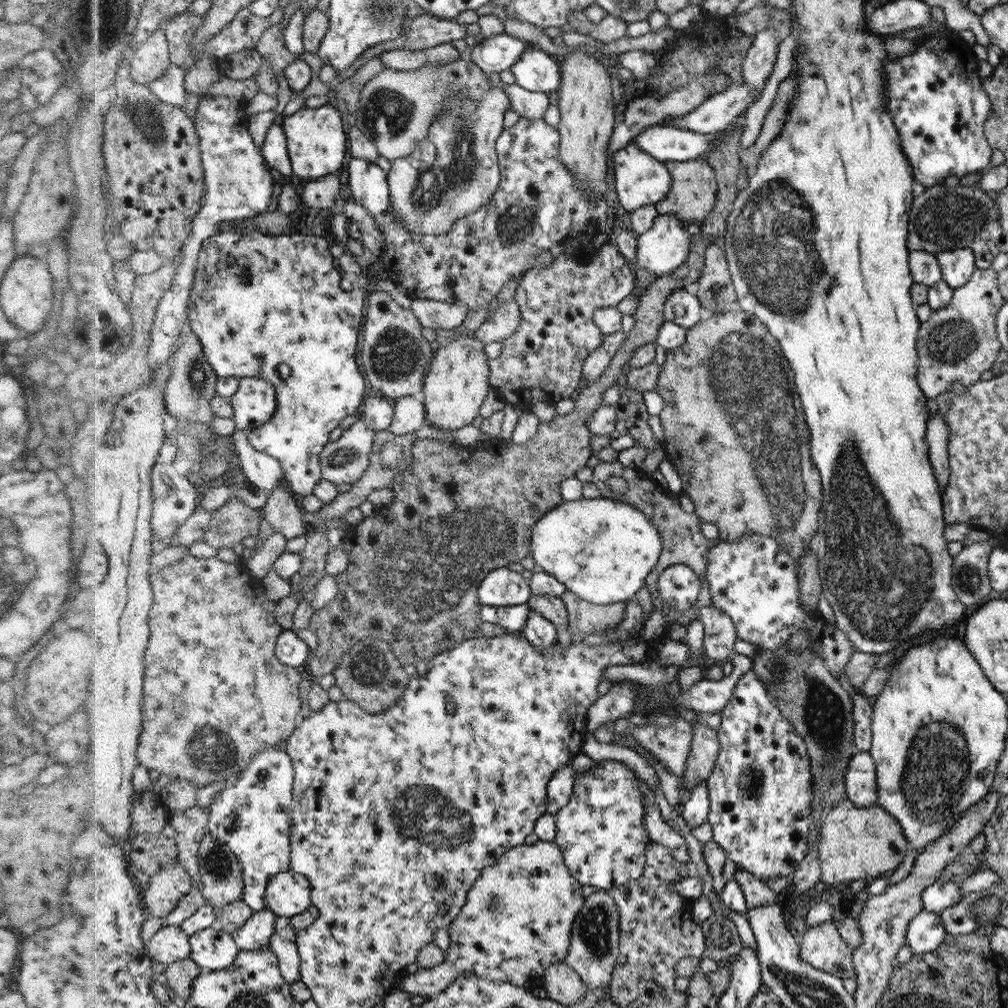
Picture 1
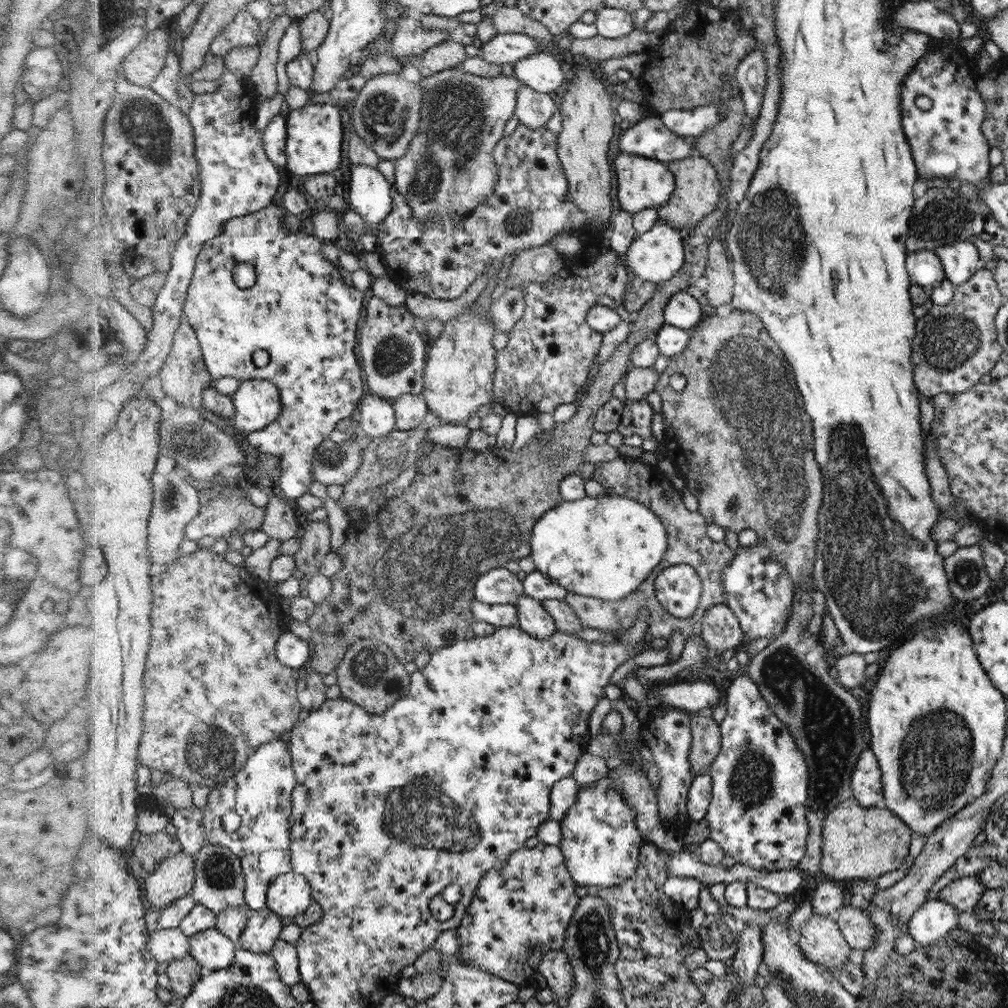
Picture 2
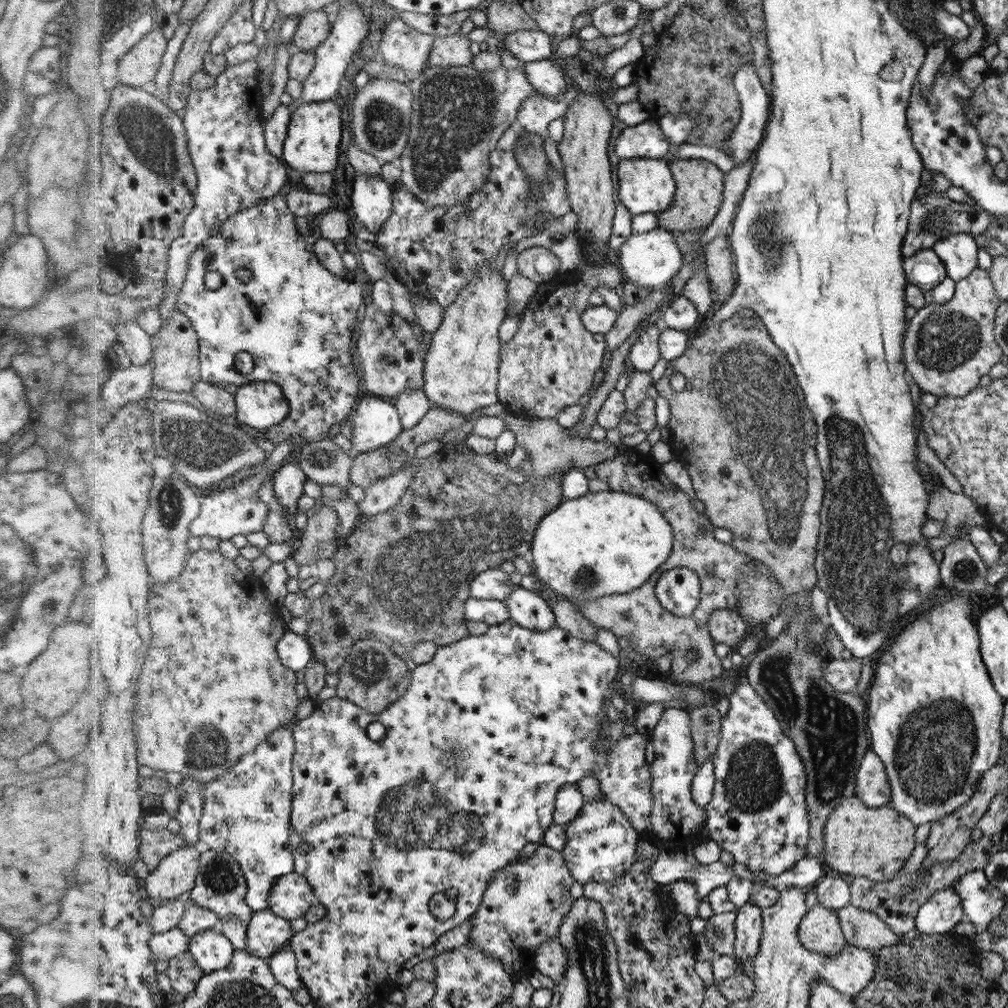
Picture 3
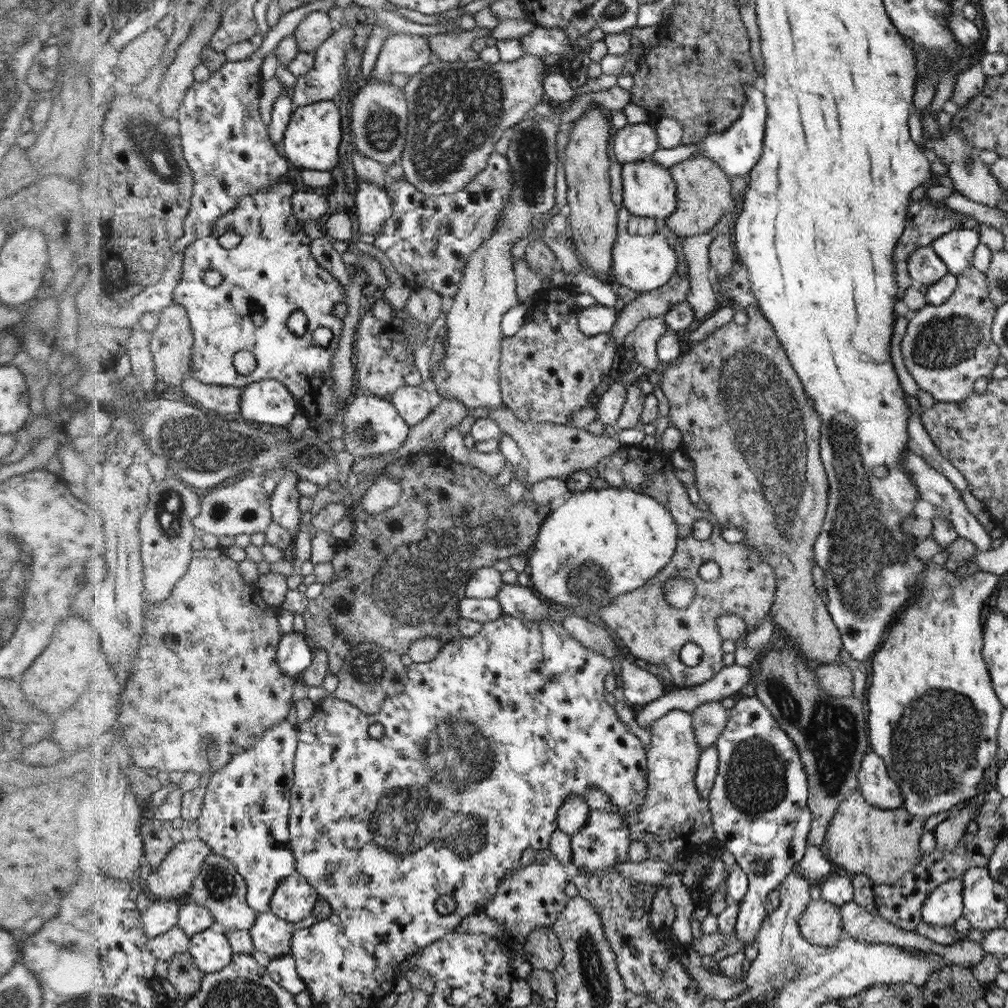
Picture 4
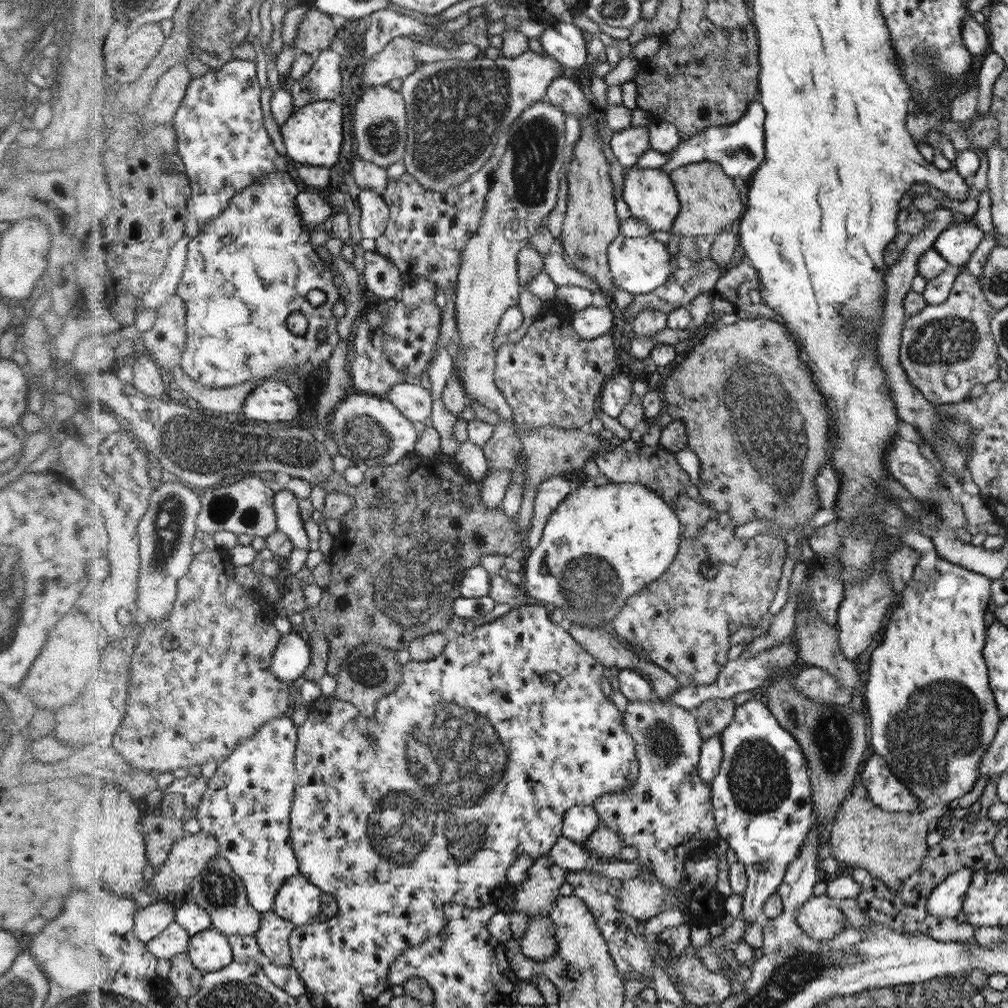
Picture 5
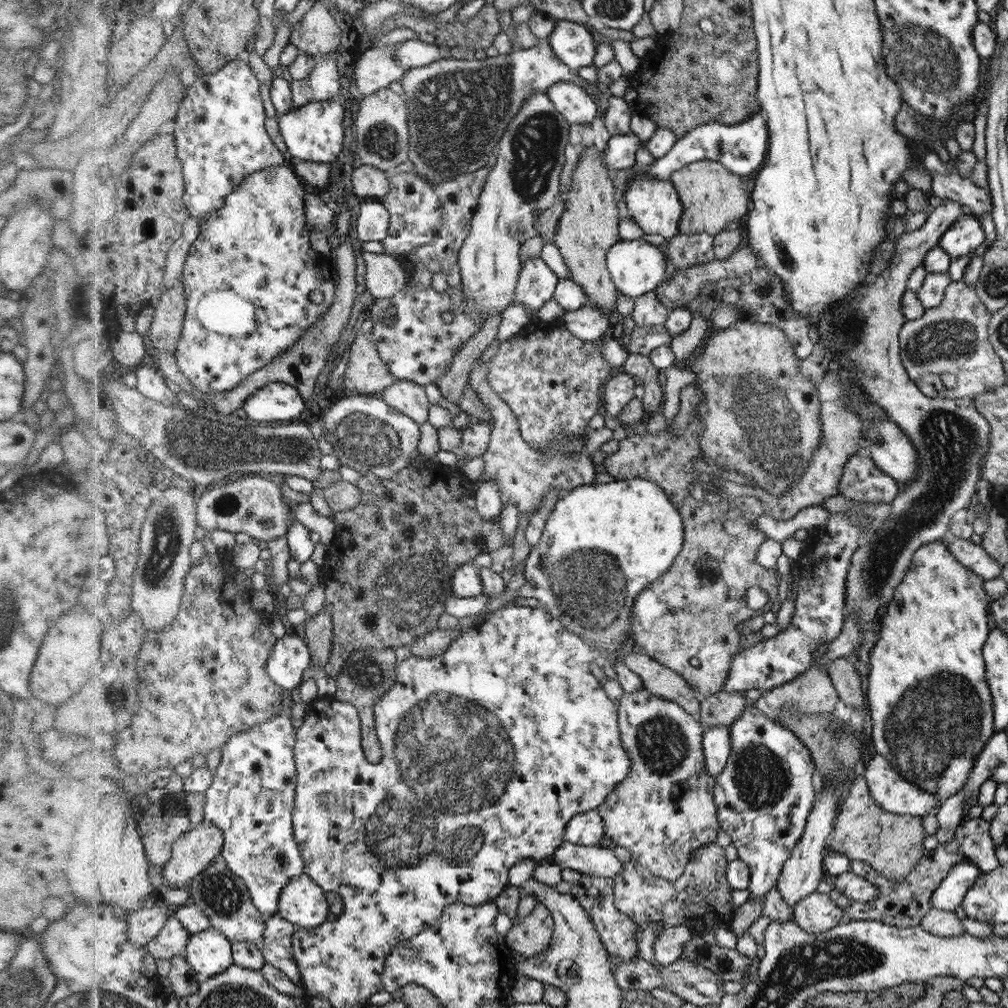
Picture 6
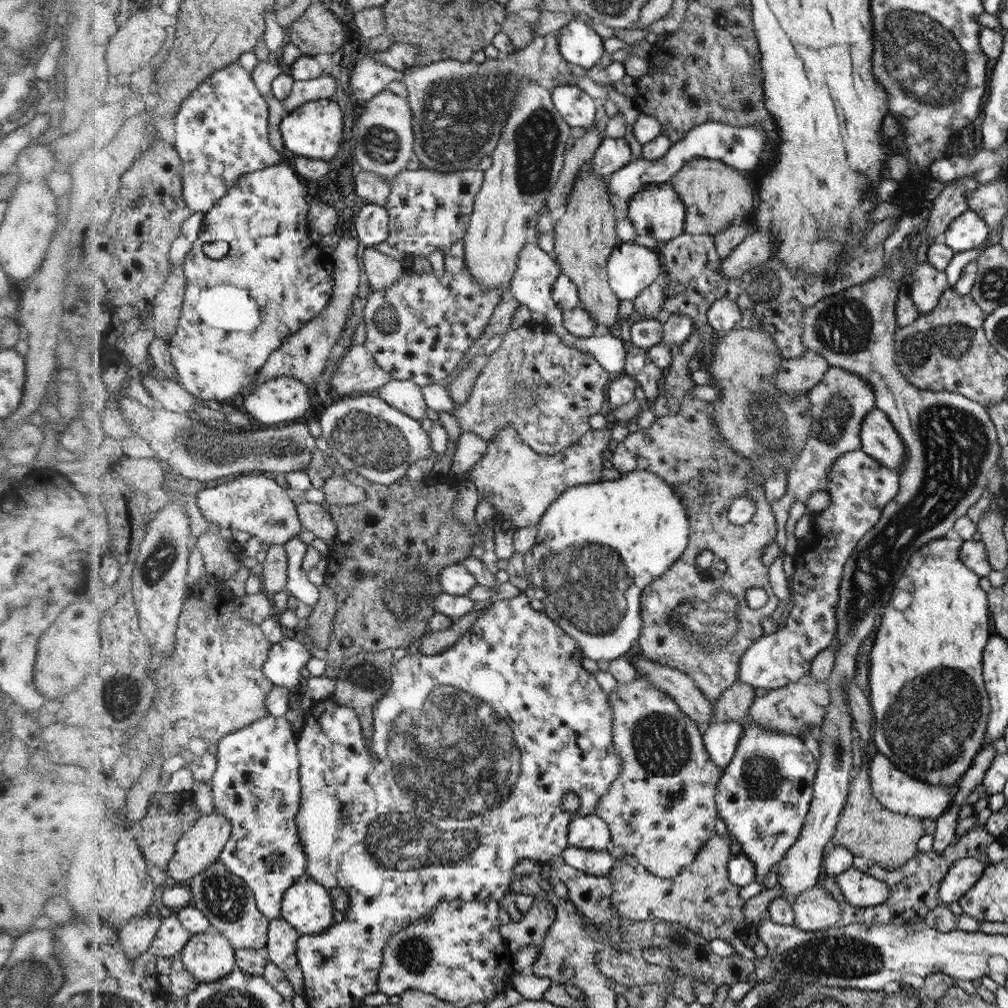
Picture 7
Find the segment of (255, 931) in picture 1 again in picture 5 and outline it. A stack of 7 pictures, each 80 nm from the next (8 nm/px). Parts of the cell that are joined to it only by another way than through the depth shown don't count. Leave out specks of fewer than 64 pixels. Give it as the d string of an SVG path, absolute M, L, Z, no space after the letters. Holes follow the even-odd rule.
M274 911L263 913L262 928L257 932L259 945L274 964L293 965L293 950L290 939L296 924L282 918Z

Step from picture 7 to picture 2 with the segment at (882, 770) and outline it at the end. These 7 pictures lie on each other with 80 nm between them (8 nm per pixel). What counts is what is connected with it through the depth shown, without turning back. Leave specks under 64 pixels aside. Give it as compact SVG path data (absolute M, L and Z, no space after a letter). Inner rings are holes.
M871 748L864 749L852 774L852 795L858 804L866 808L882 806L885 788L881 764Z

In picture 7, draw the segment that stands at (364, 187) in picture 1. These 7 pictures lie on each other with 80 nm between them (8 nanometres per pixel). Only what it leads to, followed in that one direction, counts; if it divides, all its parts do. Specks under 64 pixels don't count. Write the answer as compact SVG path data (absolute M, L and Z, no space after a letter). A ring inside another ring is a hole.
M367 202L355 220L356 236L366 247L372 247L388 238L389 218L385 207Z

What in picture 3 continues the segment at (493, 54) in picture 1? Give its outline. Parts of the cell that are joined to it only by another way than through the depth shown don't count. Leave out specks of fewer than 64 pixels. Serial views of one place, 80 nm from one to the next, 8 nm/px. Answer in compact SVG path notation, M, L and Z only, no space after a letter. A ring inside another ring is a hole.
M539 29L517 30L506 34L502 44L518 60L534 62L549 58L557 38Z

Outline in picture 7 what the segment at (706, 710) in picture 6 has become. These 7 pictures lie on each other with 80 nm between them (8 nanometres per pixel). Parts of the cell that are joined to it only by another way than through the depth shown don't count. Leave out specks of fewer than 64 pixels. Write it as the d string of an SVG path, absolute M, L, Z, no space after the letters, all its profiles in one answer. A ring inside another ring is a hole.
M737 680L727 688L722 696L711 700L714 722L737 720L744 722L749 714L749 708L756 698L755 690L751 684Z

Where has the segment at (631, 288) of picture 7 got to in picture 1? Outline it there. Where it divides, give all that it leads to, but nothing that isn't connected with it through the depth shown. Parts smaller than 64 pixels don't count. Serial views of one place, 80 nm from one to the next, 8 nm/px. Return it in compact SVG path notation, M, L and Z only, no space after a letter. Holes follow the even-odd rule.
M673 214L658 215L653 225L644 234L637 238L638 261L634 264L636 269L646 269L653 272L657 278L662 276L672 276L673 270L682 266L688 254L690 254L690 234L686 232L682 219Z

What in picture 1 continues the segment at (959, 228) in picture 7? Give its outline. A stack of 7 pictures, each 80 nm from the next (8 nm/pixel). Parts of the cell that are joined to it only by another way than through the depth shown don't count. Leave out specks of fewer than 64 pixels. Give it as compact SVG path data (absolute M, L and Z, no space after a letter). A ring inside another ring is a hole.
M955 248L936 253L941 268L942 281L953 290L965 285L972 279L976 271L976 256L972 248Z

